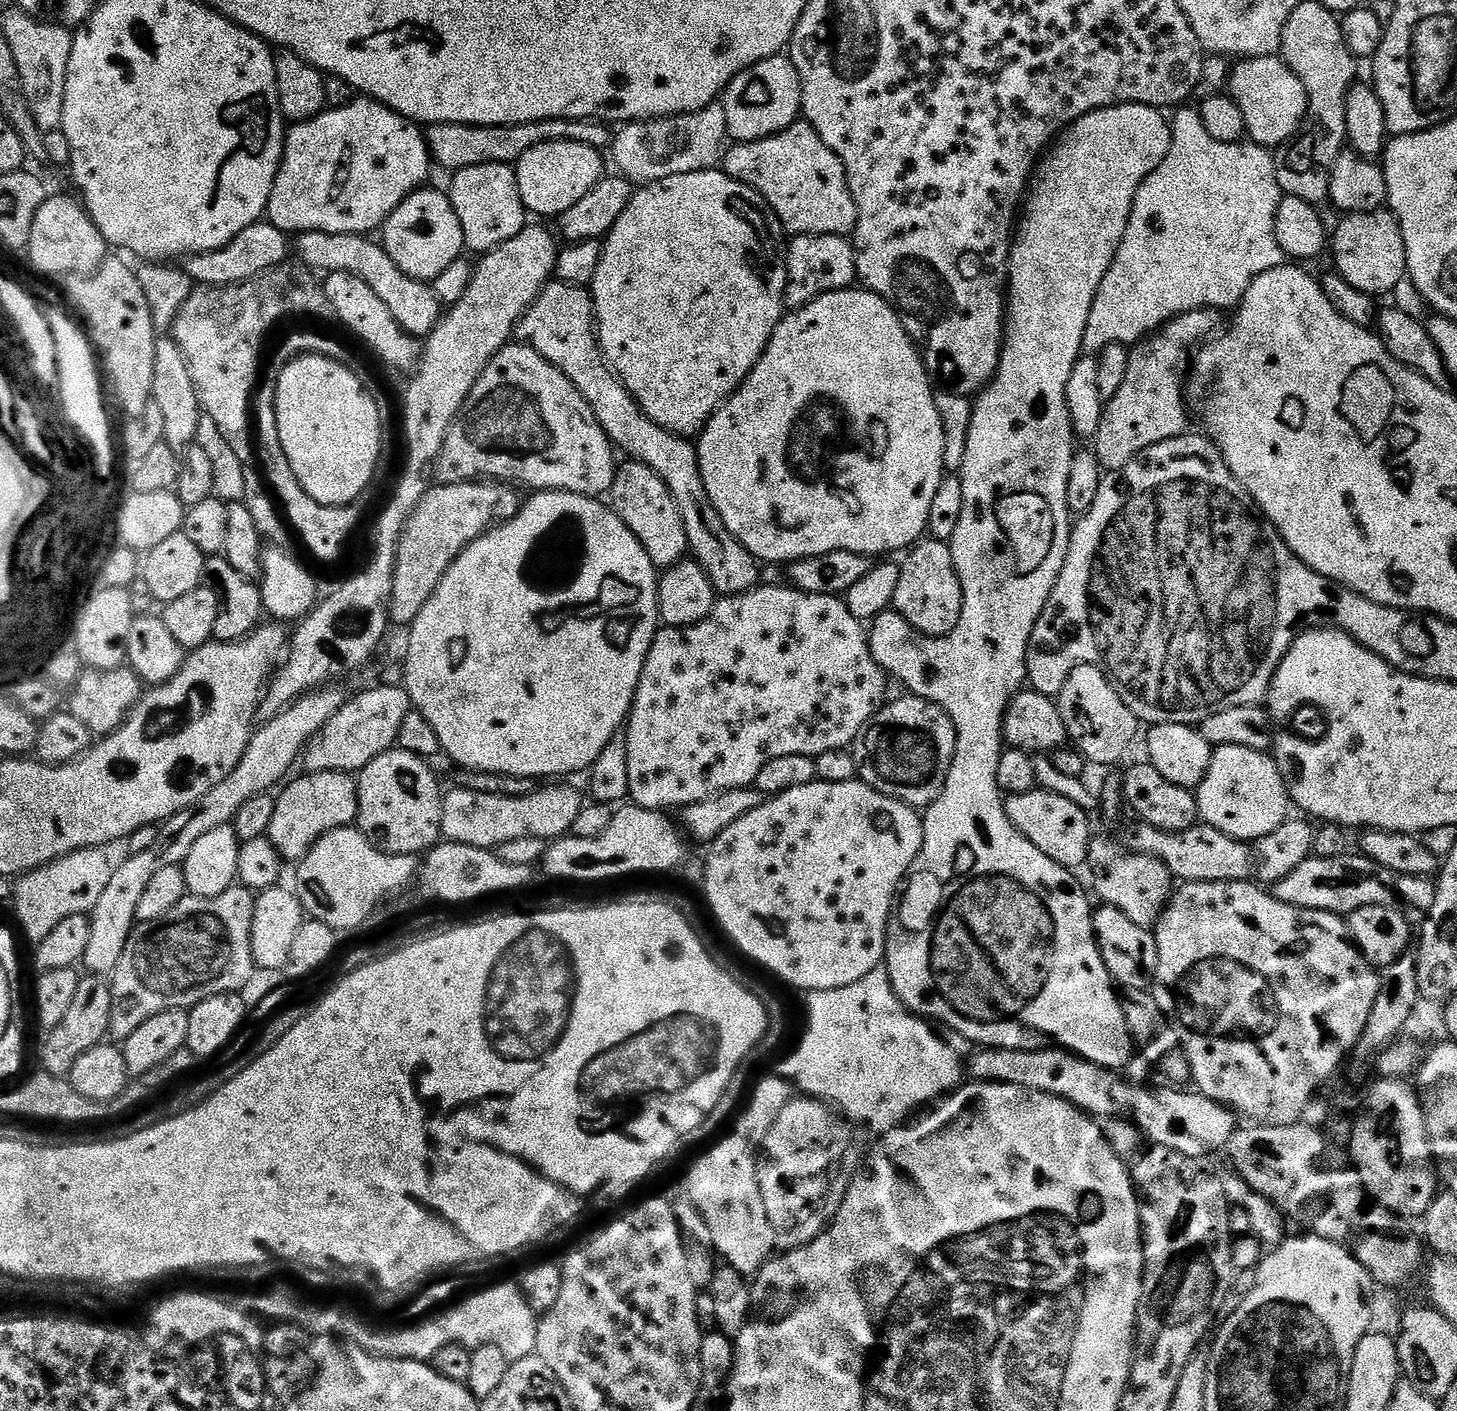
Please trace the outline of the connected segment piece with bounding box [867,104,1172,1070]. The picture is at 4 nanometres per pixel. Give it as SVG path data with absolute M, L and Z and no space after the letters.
M1115 104L1109 108L1087 112L1085 116L1075 120L1065 131L1059 133L1055 143L1043 153L1031 177L1030 187L1027 189L1026 199L1018 216L1018 231L1011 241L1008 253L1006 327L1004 347L1000 349L1000 365L991 384L975 397L970 418L970 432L966 434L966 454L962 458L962 467L958 473L962 482L962 519L958 522L958 530L954 530L950 547L954 558L954 570L958 574L964 595L962 618L958 618L958 626L954 626L950 634L927 637L919 635L916 629L911 628L899 614L889 610L878 614L867 629L868 645L870 654L874 654L874 662L878 662L878 666L884 669L885 673L893 677L896 675L908 687L905 689L911 695L921 696L922 699L942 708L952 719L956 731L956 749L954 758L950 762L950 774L946 774L942 794L938 794L935 802L929 804L923 813L922 850L918 858L914 858L904 878L904 883L894 901L892 917L888 920L884 964L890 982L894 986L894 994L908 1007L909 1012L915 1012L917 1016L923 1016L932 1022L941 1020L946 1027L953 1028L958 1035L973 1040L976 1046L1006 1050L1034 1050L1055 1046L1066 1048L1076 1056L1081 1056L1083 1060L1113 1070L1124 1070L1132 1052L1134 1056L1134 1045L1132 1035L1126 1026L1126 1014L1122 1014L1122 1000L1118 995L1117 985L1106 970L1106 962L1102 962L1102 954L1098 950L1092 925L1094 908L1087 901L1085 885L1080 885L1076 881L1077 873L1073 869L1058 866L1058 862L1046 858L1046 854L1042 854L1042 850L1038 850L1038 846L1034 846L1034 842L1030 842L1010 822L1004 809L1005 797L998 786L998 762L1000 755L1006 750L1004 712L1008 709L1008 703L1021 692L1022 685L1028 679L1030 634L1058 582L1058 574L1066 562L1068 553L1070 513L1066 502L1066 482L1069 481L1070 476L1074 433L1070 422L1070 410L1066 406L1066 382L1070 382L1070 370L1074 370L1076 361L1082 355L1086 322L1090 318L1090 306L1094 304L1098 286L1102 284L1106 270L1110 270L1110 262L1114 262L1114 254L1122 242L1122 234L1126 234L1126 222L1130 222L1134 194L1138 186L1142 186L1146 177L1154 174L1158 166L1162 166L1162 158L1166 158L1170 150L1171 137L1172 125L1169 117L1161 109L1151 108L1145 104Z

